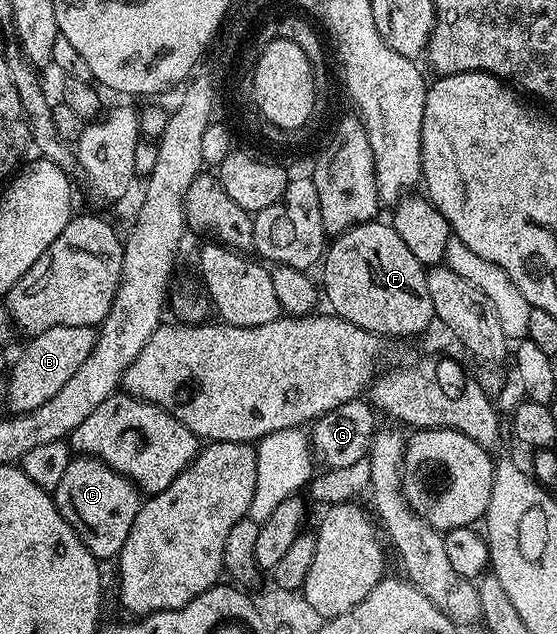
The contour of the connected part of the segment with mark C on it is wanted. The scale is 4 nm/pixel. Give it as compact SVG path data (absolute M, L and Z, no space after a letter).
M90 454L74 456L70 464L66 464L66 473L54 497L58 512L62 512L66 524L74 528L82 544L86 544L98 560L115 559L119 555L122 544L126 544L126 536L130 536L130 524L134 524L134 516L138 516L142 501L136 483Z

